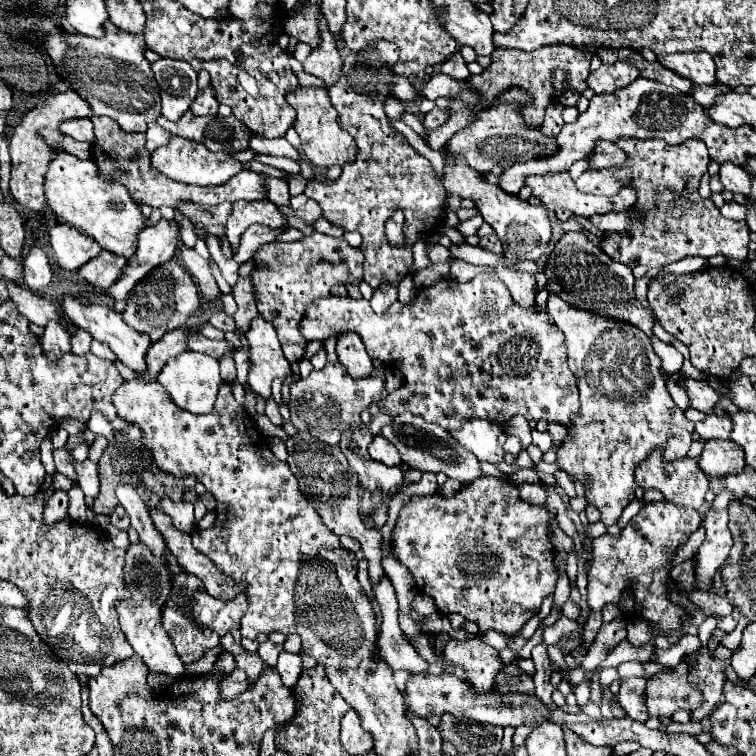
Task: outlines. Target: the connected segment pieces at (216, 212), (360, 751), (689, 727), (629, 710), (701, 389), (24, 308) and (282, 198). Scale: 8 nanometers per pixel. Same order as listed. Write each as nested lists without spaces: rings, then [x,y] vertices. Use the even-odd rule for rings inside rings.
[[[182,203],[178,207],[182,215],[186,215],[194,225],[196,225],[196,235],[204,237],[204,233],[212,233],[222,237],[224,233],[224,223],[230,213],[230,203],[220,203],[214,207],[208,205],[192,205],[192,203]]]
[[[350,709],[342,717],[342,743],[350,755],[366,755],[368,751],[374,749],[372,737],[368,737],[368,733],[364,733],[364,729],[360,725],[360,717],[356,717],[354,709]]]
[[[690,721],[690,723],[670,723],[670,725],[666,725],[666,731],[670,731],[670,733],[688,733],[692,737],[698,737],[704,731],[704,727],[698,721]]]
[[[637,677],[621,679],[618,701],[626,709],[626,715],[636,721],[648,721],[648,709],[644,709],[646,680]]]
[[[686,379],[684,387],[686,387],[686,393],[688,393],[690,403],[692,403],[694,409],[698,409],[706,415],[714,413],[714,407],[720,401],[720,395],[708,383],[696,381],[696,379]]]
[[[4,279],[6,281],[6,289],[10,293],[10,299],[14,301],[16,309],[30,321],[30,323],[36,323],[36,325],[42,325],[46,327],[48,319],[56,319],[58,313],[56,313],[56,307],[46,301],[42,295],[38,293],[32,293],[32,289],[28,289],[26,285],[18,285],[10,279]]]
[[[272,175],[264,177],[264,189],[268,193],[268,201],[272,201],[274,205],[288,205],[290,193],[288,193],[288,183],[282,179],[276,179]]]

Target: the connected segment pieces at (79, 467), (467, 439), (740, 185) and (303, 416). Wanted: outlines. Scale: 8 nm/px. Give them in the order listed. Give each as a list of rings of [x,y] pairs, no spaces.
[[[86,459],[82,463],[74,463],[74,469],[76,469],[76,475],[78,475],[78,485],[84,491],[84,495],[96,497],[98,487],[100,487],[100,483],[98,483],[98,465],[92,463],[90,459]]]
[[[466,421],[458,431],[450,431],[466,449],[472,449],[484,463],[498,465],[504,459],[504,451],[498,445],[500,427],[492,421]]]
[[[722,163],[720,165],[720,181],[724,185],[724,189],[732,191],[732,193],[744,193],[744,195],[750,195],[750,179],[748,179],[748,173],[734,165],[734,163]]]
[[[326,363],[324,369],[312,373],[306,379],[298,379],[290,383],[290,421],[298,431],[310,431],[316,439],[338,445],[344,431],[360,429],[362,425],[362,411],[372,403],[372,399],[384,391],[384,379],[380,375],[370,375],[362,379],[352,379],[344,365],[340,363]]]

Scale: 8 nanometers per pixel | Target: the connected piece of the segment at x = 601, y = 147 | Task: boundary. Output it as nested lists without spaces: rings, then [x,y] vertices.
[[[598,141],[596,147],[590,151],[590,155],[586,157],[586,161],[588,161],[590,169],[616,167],[616,165],[622,165],[624,151],[612,143],[608,143],[608,141]]]

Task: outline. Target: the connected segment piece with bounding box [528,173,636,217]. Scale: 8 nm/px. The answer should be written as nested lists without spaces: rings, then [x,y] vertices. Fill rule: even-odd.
[[[560,173],[556,177],[532,177],[528,185],[532,187],[534,197],[538,197],[548,211],[568,209],[580,217],[592,217],[596,213],[602,215],[610,211],[628,211],[636,201],[634,189],[628,187],[624,187],[614,197],[586,195],[578,191],[568,173]]]

